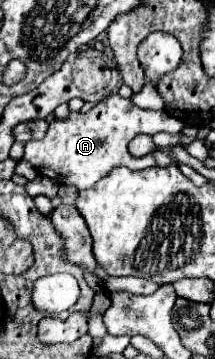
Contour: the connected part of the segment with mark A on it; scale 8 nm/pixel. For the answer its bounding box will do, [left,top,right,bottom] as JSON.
[24,94,185,190]

